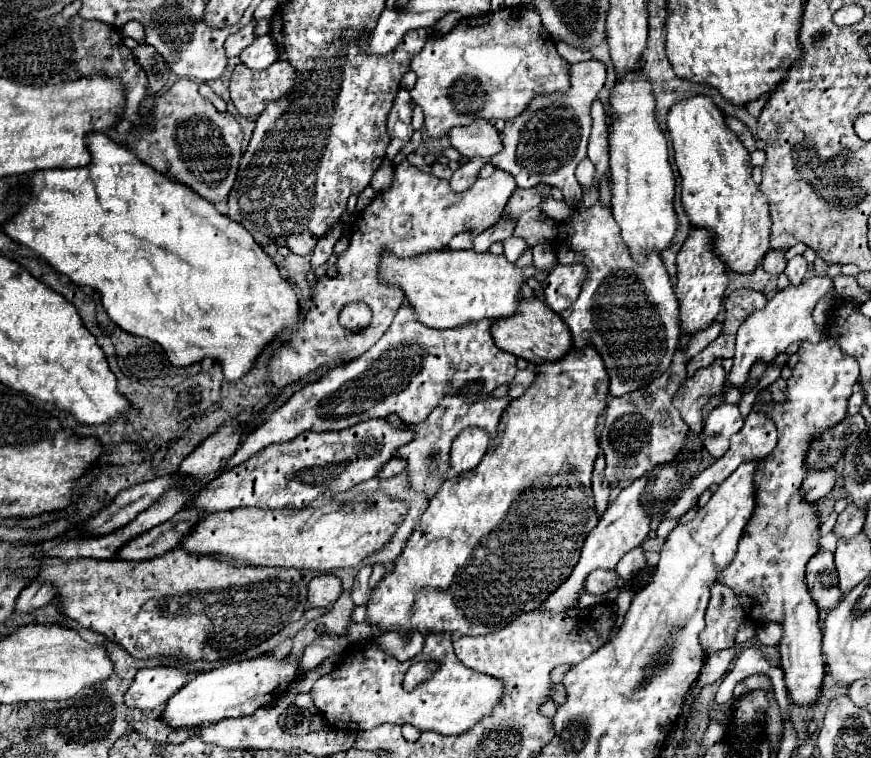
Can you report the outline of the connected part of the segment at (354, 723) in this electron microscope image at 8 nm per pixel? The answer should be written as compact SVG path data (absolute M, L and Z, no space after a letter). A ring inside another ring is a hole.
M427 635L425 647L413 659L399 663L375 647L375 643L363 643L351 647L361 651L347 651L343 663L329 675L315 681L311 697L315 707L331 727L347 731L369 731L383 723L411 723L419 731L431 729L443 735L461 735L475 723L487 717L495 703L503 699L503 683L487 677L473 669L467 669L455 659L449 635ZM417 661L441 661L441 667L433 677L415 687L413 691L403 689L403 677L407 669Z

